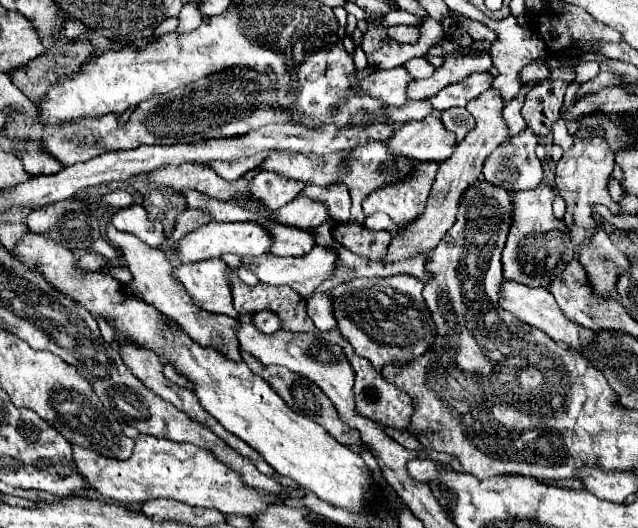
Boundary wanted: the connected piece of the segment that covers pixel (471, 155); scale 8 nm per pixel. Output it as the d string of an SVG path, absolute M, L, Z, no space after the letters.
M493 89L485 91L477 99L469 101L469 105L465 109L475 117L475 121L477 121L475 129L461 141L461 145L455 149L455 153L439 165L437 179L427 197L425 213L421 213L421 217L417 217L417 221L413 221L413 225L407 225L405 229L399 229L393 235L393 241L391 241L389 251L383 261L401 261L405 257L417 257L421 253L429 253L435 249L435 245L441 241L441 237L447 233L447 229L455 223L455 213L457 213L461 193L465 191L465 187L471 181L475 181L481 175L481 165L485 163L485 157L489 157L489 153L493 153L493 149L497 149L497 145L501 145L501 141L507 139L507 127L501 119L503 107L505 107L505 103L501 101L499 93L495 93Z

